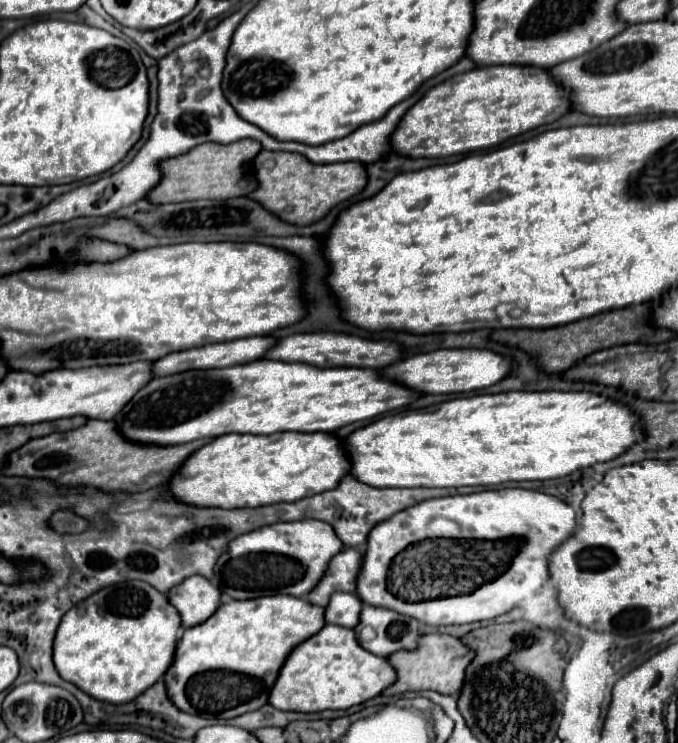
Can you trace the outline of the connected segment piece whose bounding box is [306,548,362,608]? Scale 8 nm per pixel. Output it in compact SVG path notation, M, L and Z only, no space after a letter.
M354 548L338 552L330 564L326 574L322 576L322 582L318 582L310 592L308 598L316 606L326 606L330 594L334 592L354 592L356 590L356 574L360 568L362 554Z

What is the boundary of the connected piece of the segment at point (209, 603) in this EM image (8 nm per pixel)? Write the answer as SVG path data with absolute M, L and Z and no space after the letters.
M190 576L170 588L168 602L178 610L182 628L190 628L208 620L216 612L220 604L220 590L202 576Z

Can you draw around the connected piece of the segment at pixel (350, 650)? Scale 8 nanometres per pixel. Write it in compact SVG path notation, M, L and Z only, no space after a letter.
M326 624L318 634L300 642L288 654L268 702L278 710L292 712L346 710L378 696L390 682L394 682L394 670L390 670L386 658L364 650L350 628Z

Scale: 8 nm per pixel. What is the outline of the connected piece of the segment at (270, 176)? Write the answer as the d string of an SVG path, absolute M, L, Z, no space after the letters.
M262 150L254 158L252 168L260 182L252 198L258 198L272 214L278 214L284 222L308 226L322 220L334 206L360 194L368 184L366 166L362 162L338 162L338 164L314 164L296 152L270 152Z

